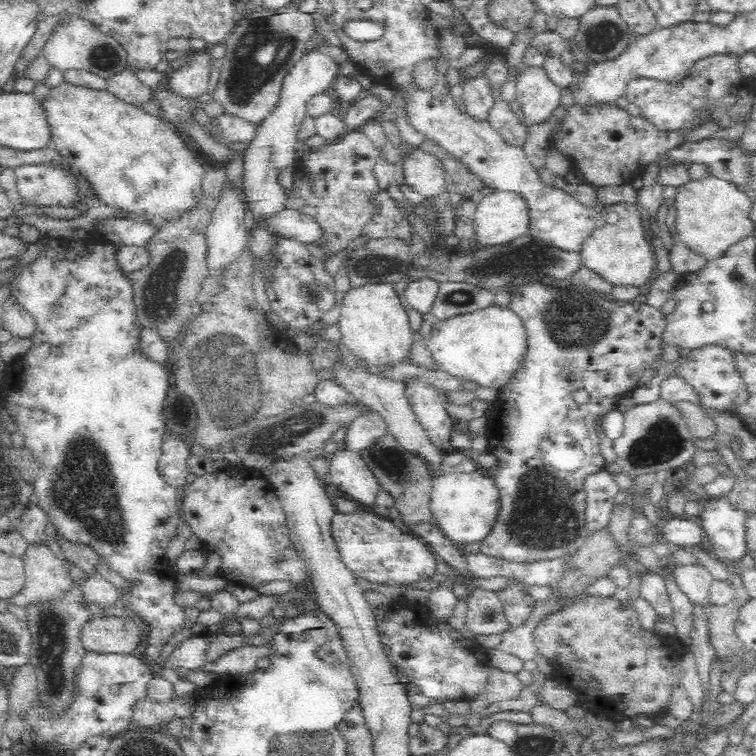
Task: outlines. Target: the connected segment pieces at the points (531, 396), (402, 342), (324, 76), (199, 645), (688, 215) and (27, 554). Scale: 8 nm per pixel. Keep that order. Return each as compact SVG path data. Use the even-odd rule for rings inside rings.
M528 280L522 284L514 284L512 288L506 288L508 296L508 304L506 307L512 310L526 331L527 350L522 357L518 370L513 374L513 377L501 386L498 390L498 398L495 401L495 406L492 408L491 418L488 420L488 436L490 452L499 458L499 464L495 468L485 468L485 472L492 476L497 482L497 487L501 494L501 509L496 521L494 530L485 540L479 544L480 551L488 556L495 556L499 560L516 563L538 562L538 560L556 560L565 558L567 555L576 553L588 539L589 533L585 526L586 504L584 481L591 474L604 471L606 468L606 460L600 451L600 425L604 421L605 416L609 412L614 412L618 408L618 403L625 402L625 399L620 400L622 394L632 392L642 382L642 372L646 369L653 369L658 360L662 357L664 349L664 336L667 320L662 311L658 308L650 306L648 302L641 297L632 301L617 301L610 295L601 293L600 291L576 290L576 288L564 288L564 286L548 286L540 280ZM578 390L586 390L588 392L588 402L578 404L574 401L574 392Z
M376 282L351 288L345 293L339 307L341 315L335 322L338 325L341 347L376 366L404 362L414 342L404 305L404 299L394 289L394 282Z
M318 46L303 52L301 58L290 68L283 79L279 102L272 113L256 128L254 139L249 142L243 157L243 189L251 212L257 216L274 214L284 209L287 191L277 182L279 171L293 166L296 156L297 133L306 115L308 100L318 94L331 92L338 76L339 64L327 56Z
M206 631L179 642L167 657L167 666L176 671L195 671L196 668L201 667L204 662L204 648L206 648L204 637Z
M709 173L680 185L674 196L673 208L676 209L675 227L678 231L678 242L710 259L724 254L728 246L742 240L755 227L748 217L753 203L744 190L737 183L728 182Z
M45 539L28 543L20 558L25 565L26 588L8 602L24 608L39 599L60 597L73 586L65 564L52 553Z

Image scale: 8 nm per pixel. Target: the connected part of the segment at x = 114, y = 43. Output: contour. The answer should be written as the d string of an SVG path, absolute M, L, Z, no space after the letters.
M62 14L42 46L42 56L50 67L61 72L66 68L92 71L100 77L108 78L112 73L123 70L129 65L129 56L125 46L116 38L100 30L88 18L80 14Z

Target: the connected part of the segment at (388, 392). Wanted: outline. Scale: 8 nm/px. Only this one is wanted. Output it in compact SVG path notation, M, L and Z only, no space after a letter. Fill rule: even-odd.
M344 369L339 372L339 377L335 380L353 397L363 402L366 406L375 410L387 424L387 434L395 438L396 443L402 446L405 451L420 459L426 465L426 471L430 479L441 477L445 474L443 469L442 451L428 440L422 425L412 412L405 393L405 383L388 381L366 373L366 371L352 371Z

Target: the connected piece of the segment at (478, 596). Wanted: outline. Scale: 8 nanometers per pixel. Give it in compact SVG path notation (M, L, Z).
M475 589L470 592L465 628L477 636L492 636L512 629L496 591Z

